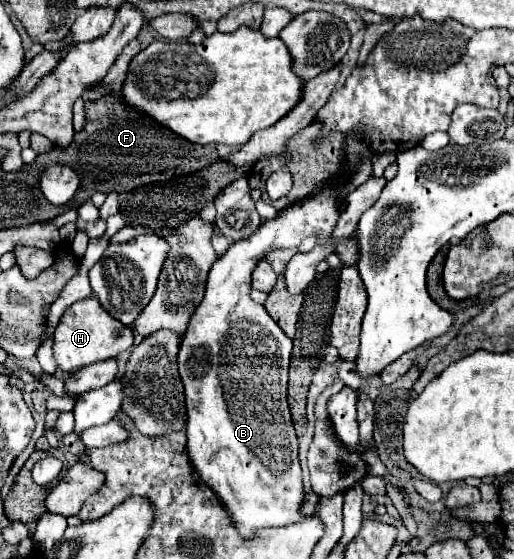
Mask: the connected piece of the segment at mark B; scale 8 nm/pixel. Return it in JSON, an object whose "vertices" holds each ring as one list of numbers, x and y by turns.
{"vertices":[[331,186,323,188,309,200,279,212,275,220,263,222,261,230,257,230,251,238,233,244,209,270,205,298,193,312,181,338,177,364,181,382,185,386,187,454,203,482,219,494,243,538,253,538,255,530,259,528,285,526,303,520,303,514,299,514,299,506,303,502,303,484,301,466,297,460,297,436,287,406,287,368,291,358,291,340,267,314,265,306,251,300,251,272,271,246,299,246,301,240,311,234,319,236,317,244,329,242,337,218,339,200,337,190]]}

